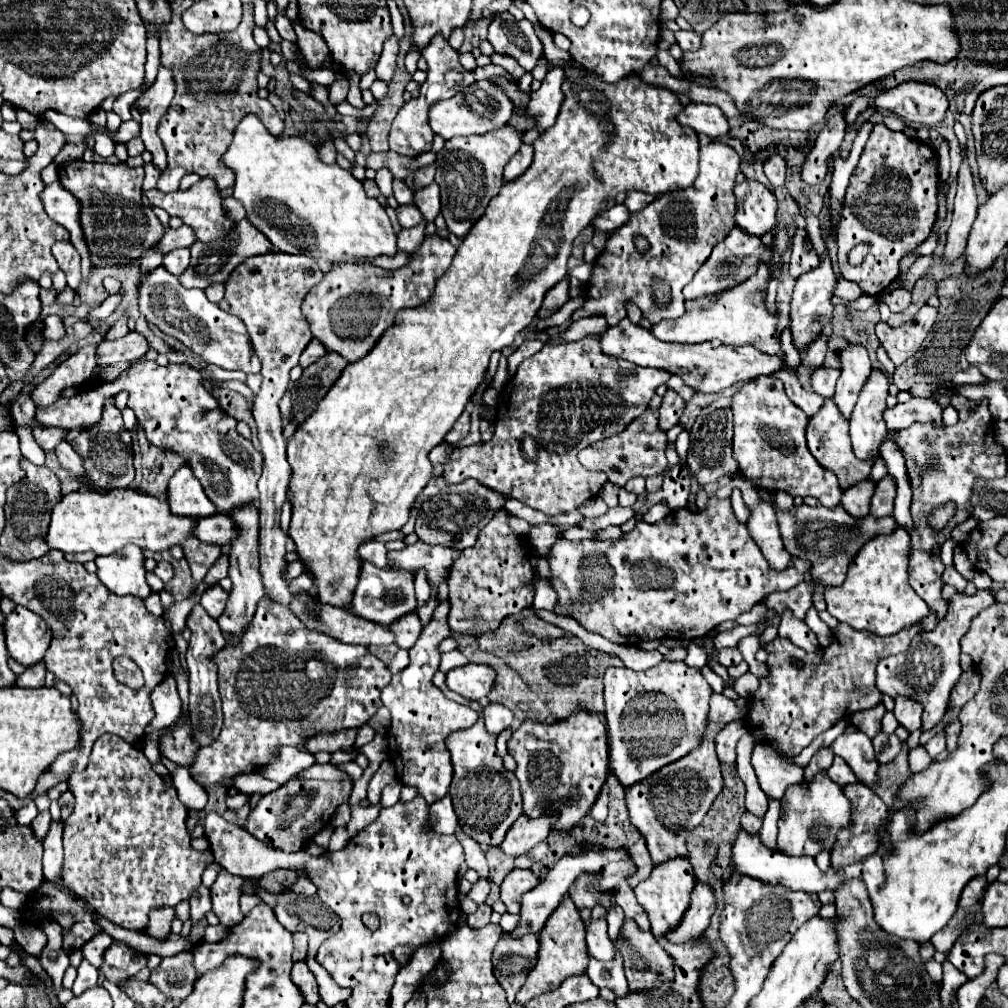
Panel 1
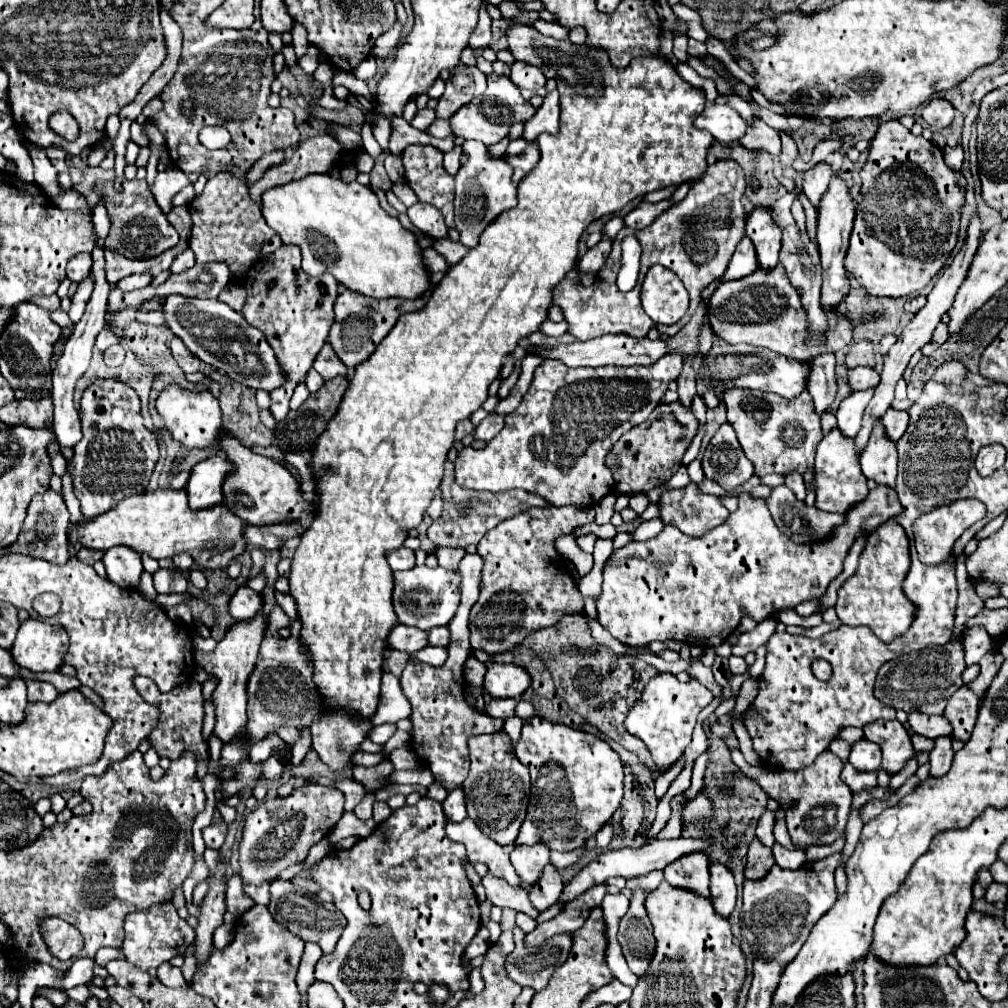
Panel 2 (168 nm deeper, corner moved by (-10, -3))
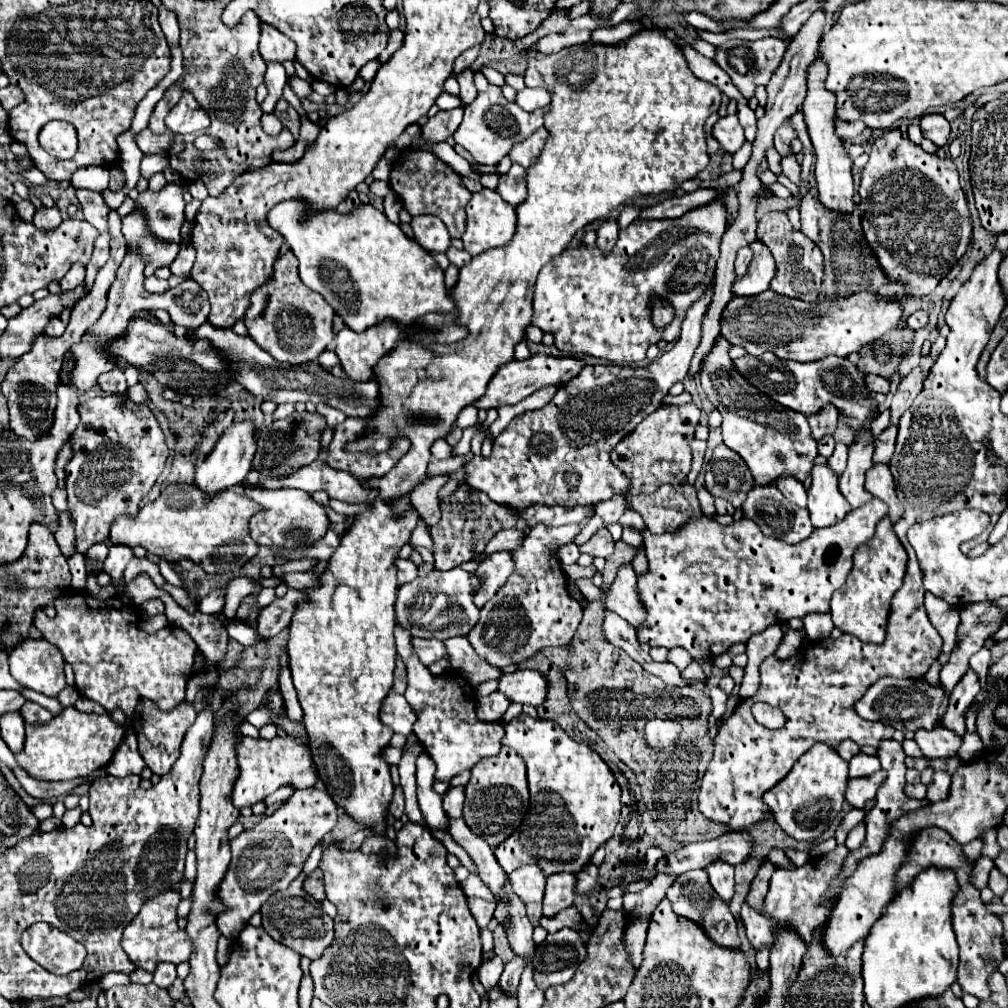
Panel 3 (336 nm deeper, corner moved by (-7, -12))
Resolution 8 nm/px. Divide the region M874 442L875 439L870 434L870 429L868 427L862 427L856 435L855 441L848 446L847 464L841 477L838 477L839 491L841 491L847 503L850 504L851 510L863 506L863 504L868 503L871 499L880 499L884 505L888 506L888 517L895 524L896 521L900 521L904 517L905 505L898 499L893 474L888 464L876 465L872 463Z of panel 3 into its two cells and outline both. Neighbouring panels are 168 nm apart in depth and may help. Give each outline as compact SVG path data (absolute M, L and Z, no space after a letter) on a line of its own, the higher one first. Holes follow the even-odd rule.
M862 427L856 435L855 441L848 446L848 459L845 469L838 477L839 491L850 504L851 510L855 510L863 504L874 499L864 485L867 471L871 470L872 452L874 452L874 437L868 427Z
M873 464L871 470L866 473L864 487L873 498L880 499L888 506L888 517L893 524L902 520L905 505L898 499L893 474L888 464Z

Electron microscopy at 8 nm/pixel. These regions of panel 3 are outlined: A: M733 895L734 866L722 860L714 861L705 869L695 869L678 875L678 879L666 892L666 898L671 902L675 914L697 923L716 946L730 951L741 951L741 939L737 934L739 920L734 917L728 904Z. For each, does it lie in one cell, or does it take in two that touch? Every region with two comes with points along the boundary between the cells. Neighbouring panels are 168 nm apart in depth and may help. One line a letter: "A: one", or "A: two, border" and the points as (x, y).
A: two, border (703, 870), (706, 872), (712, 888), (727, 902)

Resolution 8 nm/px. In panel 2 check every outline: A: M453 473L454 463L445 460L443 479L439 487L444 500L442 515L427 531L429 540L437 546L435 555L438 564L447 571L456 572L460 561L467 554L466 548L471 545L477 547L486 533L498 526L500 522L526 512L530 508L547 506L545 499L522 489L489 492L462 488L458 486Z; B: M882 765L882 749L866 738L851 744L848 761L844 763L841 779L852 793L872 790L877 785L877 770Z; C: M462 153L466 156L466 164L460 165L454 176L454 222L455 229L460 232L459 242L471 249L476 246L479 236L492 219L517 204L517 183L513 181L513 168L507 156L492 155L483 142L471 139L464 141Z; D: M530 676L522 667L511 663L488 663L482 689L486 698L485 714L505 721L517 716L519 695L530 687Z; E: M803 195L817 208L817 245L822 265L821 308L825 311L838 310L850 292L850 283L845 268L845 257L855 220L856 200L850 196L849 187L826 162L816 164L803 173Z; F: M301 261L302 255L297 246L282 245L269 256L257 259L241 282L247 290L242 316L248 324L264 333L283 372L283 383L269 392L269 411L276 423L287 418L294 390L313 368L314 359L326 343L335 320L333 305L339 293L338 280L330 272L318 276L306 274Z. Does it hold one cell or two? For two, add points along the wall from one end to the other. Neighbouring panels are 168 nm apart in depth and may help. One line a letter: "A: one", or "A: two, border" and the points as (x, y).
A: two, border (437, 547), (453, 546), (465, 549)
B: two, border (848, 761), (860, 771), (876, 771)
C: one
D: two, border (488, 699), (509, 697), (516, 697), (518, 699)
E: two, border (835, 175), (820, 196), (817, 209)
F: one

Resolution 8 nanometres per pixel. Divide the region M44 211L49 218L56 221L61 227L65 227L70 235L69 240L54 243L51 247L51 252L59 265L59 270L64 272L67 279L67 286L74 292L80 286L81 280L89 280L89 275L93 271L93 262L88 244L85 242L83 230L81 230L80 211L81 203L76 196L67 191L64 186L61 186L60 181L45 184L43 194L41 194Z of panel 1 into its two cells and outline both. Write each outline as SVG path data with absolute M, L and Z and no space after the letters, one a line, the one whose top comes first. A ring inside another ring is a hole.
M58 179L53 183L45 184L41 199L44 211L49 218L68 230L70 243L81 258L82 280L89 280L89 275L93 271L93 262L83 230L81 230L80 200L61 186Z
M70 240L54 243L51 252L59 265L59 270L64 272L67 279L67 286L74 292L80 286L81 275L81 258L72 246Z

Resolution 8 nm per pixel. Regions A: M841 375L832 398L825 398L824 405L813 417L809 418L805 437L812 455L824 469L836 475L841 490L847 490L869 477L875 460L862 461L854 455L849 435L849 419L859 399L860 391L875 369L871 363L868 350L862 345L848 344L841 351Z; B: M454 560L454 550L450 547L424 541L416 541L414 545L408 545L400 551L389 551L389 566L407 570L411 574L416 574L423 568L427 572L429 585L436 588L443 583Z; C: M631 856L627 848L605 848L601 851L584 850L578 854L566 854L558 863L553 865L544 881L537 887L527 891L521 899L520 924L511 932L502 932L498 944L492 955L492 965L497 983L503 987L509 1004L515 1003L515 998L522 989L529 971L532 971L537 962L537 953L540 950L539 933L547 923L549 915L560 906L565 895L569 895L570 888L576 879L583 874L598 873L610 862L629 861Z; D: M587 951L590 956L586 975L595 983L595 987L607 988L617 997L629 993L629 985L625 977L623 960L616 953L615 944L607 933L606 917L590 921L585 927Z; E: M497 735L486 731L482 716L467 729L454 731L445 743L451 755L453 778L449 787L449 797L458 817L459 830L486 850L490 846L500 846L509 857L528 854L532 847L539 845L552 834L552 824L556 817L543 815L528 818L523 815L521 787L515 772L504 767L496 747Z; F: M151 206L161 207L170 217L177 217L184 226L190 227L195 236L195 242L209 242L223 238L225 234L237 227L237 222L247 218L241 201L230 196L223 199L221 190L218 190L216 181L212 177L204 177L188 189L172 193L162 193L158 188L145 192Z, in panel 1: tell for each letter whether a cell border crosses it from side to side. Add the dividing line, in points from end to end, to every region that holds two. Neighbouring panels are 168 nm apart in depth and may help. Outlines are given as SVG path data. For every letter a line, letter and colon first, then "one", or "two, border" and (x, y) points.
A: two, border (832, 398), (832, 402), (839, 412), (848, 420)
B: one
C: two, border (511, 932), (513, 936), (521, 936), (527, 933), (538, 934)
D: two, border (616, 953), (609, 960), (590, 957)
E: two, border (522, 813), (507, 831), (499, 845)
F: two, border (223, 199), (222, 203), (226, 213), (236, 222)

